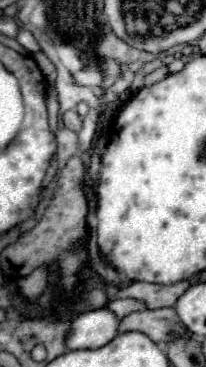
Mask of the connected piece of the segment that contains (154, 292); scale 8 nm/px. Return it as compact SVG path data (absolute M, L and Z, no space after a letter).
M136 281L130 287L120 289L116 297L132 297L142 301L146 309L160 309L160 307L172 307L184 291L186 291L186 281L180 281L176 285L154 285L154 283Z

